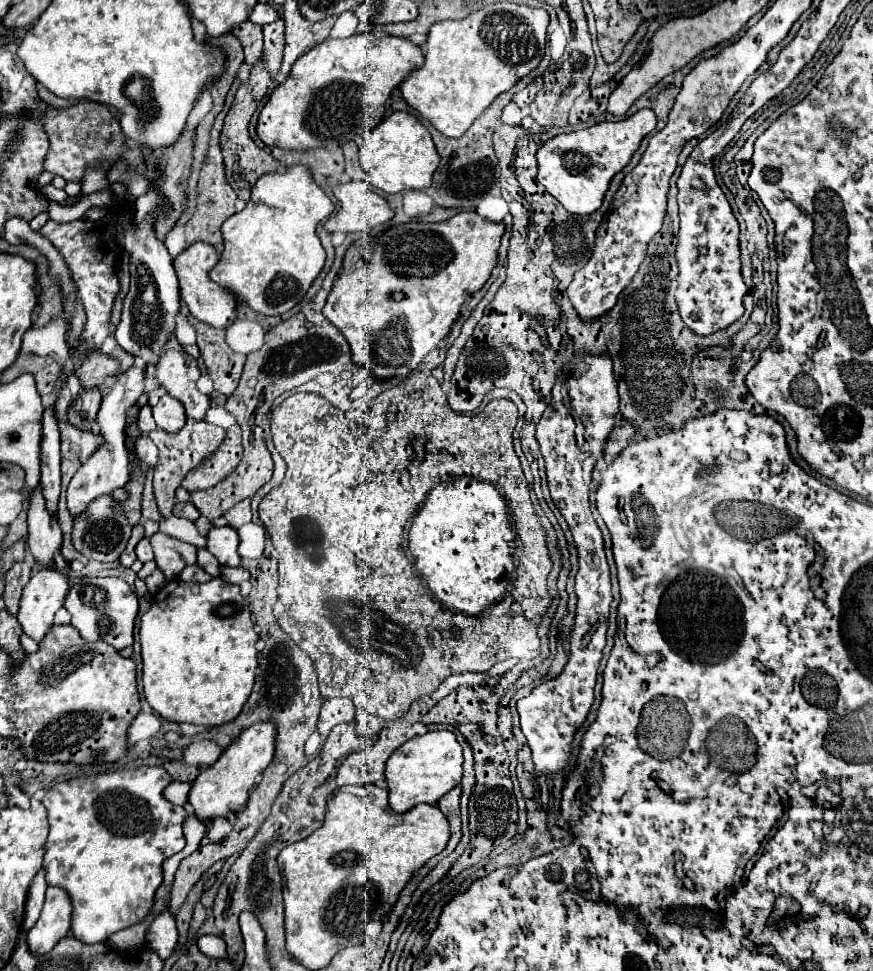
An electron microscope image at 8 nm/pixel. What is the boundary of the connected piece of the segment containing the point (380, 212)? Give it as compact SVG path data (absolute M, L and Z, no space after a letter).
M351 180L347 184L337 184L333 188L339 200L339 210L335 210L323 224L327 232L365 232L377 224L385 224L393 218L393 210L387 206L367 182Z

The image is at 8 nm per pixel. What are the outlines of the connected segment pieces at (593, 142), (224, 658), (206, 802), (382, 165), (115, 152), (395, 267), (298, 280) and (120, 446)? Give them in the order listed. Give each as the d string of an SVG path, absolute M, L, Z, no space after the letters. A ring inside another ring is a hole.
M649 108L637 110L633 116L617 122L601 122L583 130L573 130L547 140L537 150L537 180L545 190L561 202L561 206L571 214L591 214L595 212L609 188L611 178L627 166L633 152L639 148L643 136L647 136L657 126L655 112Z
M211 578L209 582L181 582L181 580L171 580L167 582L151 602L151 608L141 616L141 626L139 626L139 642L141 642L141 656L143 656L143 692L149 702L149 706L159 712L165 720L171 722L191 722L191 724L203 724L203 726L219 726L227 724L237 718L241 712L243 704L247 702L253 682L255 682L255 672L257 672L257 644L259 636L253 630L253 620L251 620L251 610L247 600L241 596L239 586L223 582L221 578Z
M259 722L243 730L241 736L227 750L223 750L219 760L207 770L203 770L191 784L189 804L193 808L193 814L205 822L215 820L219 816L227 816L229 812L239 812L249 800L249 790L255 784L255 778L273 760L273 742L275 730L271 722Z
M391 112L379 126L361 137L359 162L367 172L367 182L373 188L397 194L403 190L421 190L431 186L431 176L439 166L439 154L433 146L429 130L411 112Z
M79 102L65 110L51 106L43 114L43 124L51 140L51 148L45 158L45 170L63 176L67 182L79 184L89 166L109 168L127 148L119 120L111 114L107 106L97 102Z
M457 212L453 218L437 224L407 222L381 232L365 250L361 260L361 242L355 242L343 258L343 268L333 282L323 316L345 336L351 348L351 360L365 366L377 378L401 378L411 374L423 358L447 338L461 304L477 292L497 262L497 250L505 226L481 218L477 212ZM393 292L403 292L403 300L393 300Z
M305 166L265 174L253 186L245 210L225 220L221 228L225 248L209 278L259 314L279 316L291 310L303 300L325 264L325 250L315 228L333 208L333 202L313 182Z
M129 368L121 376L117 376L117 382L113 384L111 392L103 398L97 422L99 422L99 434L103 438L103 444L81 464L81 468L75 472L75 476L69 482L67 488L67 506L73 516L81 514L85 506L97 498L97 494L111 494L115 488L121 488L129 482L129 454L125 448L125 416L133 402L143 394L143 380L145 380L145 368Z

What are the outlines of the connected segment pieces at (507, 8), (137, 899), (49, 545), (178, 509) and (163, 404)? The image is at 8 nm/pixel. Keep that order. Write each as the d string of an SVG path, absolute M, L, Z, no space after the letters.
M495 2L463 20L435 22L427 34L425 62L401 82L405 102L441 134L459 138L509 86L531 74L547 44L549 14L543 8Z
M141 766L135 770L59 782L41 798L51 826L43 856L45 880L69 894L73 904L71 932L77 940L85 944L107 942L111 934L141 922L149 914L155 890L163 882L163 860L181 852L185 846L183 822L187 818L187 808L175 806L163 796L165 786L171 782L173 780L165 768Z
M41 486L29 494L29 508L27 508L27 522L29 522L29 552L37 560L39 568L51 566L55 550L61 548L61 528L53 514L49 514Z
M177 502L173 506L173 516L179 516L179 518L187 518L187 520L197 520L199 518L199 512L197 508L191 504L191 502Z
M165 394L153 406L153 418L157 422L157 428L167 432L177 432L181 430L181 426L185 426L185 408L179 404L179 400Z

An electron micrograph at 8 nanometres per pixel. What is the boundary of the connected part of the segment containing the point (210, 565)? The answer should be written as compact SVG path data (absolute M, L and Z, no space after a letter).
M199 548L197 550L197 564L205 572L209 572L211 576L219 576L219 562L217 562L217 558L207 548Z

